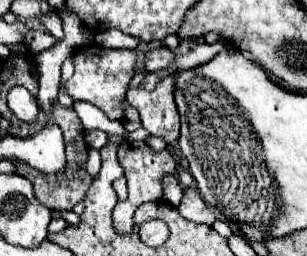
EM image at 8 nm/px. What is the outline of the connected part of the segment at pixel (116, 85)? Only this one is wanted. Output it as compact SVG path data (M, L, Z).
M99 44L85 46L77 52L77 68L67 82L67 92L73 100L87 100L91 104L97 104L97 108L101 108L111 120L121 120L123 110L119 104L121 100L125 100L127 84L135 74L135 62L135 50L109 50Z

